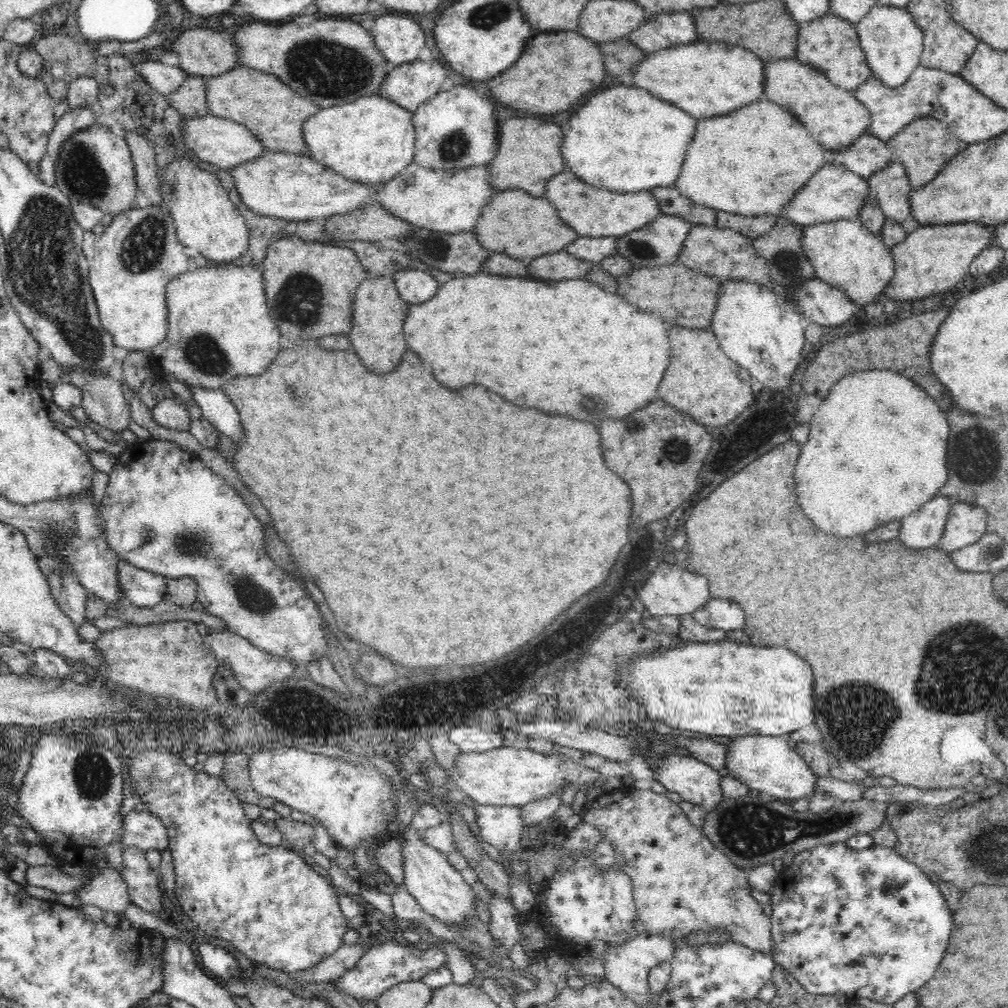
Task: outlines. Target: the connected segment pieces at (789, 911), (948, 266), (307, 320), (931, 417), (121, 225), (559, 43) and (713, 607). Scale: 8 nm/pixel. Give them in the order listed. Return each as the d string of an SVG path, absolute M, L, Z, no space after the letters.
M847 841L833 843L818 843L808 850L798 851L793 856L790 866L781 872L771 893L771 923L774 937L775 962L792 975L806 990L815 995L837 995L854 998L876 999L878 1002L893 1004L896 999L906 996L908 993L915 993L923 984L926 984L938 970L938 964L946 952L948 936L952 928L952 910L940 889L935 885L929 876L913 862L900 856L894 848L883 847L873 843L870 848L856 850L848 846Z
M976 223L931 225L918 227L890 249L894 263L894 278L882 289L877 300L904 302L904 300L930 300L940 296L961 282L969 264L984 248L990 247L990 226Z
M300 234L294 235L286 239L280 239L270 246L267 250L268 256L263 260L261 266L262 283L264 285L264 292L267 298L269 313L271 319L278 325L281 336L285 336L291 342L302 343L309 341L317 341L322 337L328 335L348 335L352 326L353 302L358 286L365 282L369 273L363 267L361 260L356 256L353 250L344 248L335 243L321 244L320 242L307 242Z
M864 370L848 373L832 386L830 394L824 398L824 404L818 408L818 412L812 418L812 434L810 440L804 444L800 460L796 464L796 492L798 502L804 510L804 514L822 530L828 534L840 534L840 536L854 536L868 530L874 530L874 526L886 524L890 520L901 520L907 514L918 510L922 503L936 496L946 482L946 444L948 444L948 422L942 412L942 408L934 402L930 394L926 392L917 382L911 378L902 376L894 370Z
M149 206L141 209L130 210L123 214L117 215L112 220L112 223L106 227L102 235L96 238L95 255L89 264L89 282L91 285L92 296L95 298L95 306L97 307L101 329L112 337L114 347L124 348L124 350L135 352L151 352L159 345L162 345L168 328L168 311L166 306L166 287L174 278L189 272L188 259L189 256L184 253L185 247L178 241L176 228L174 227L173 219L165 207Z
M577 30L534 32L519 56L514 66L496 78L486 80L490 96L506 108L534 114L558 114L568 110L570 104L574 104L584 92L592 90L604 78L599 46Z
M711 597L704 606L700 606L692 614L692 617L702 626L725 630L726 632L742 629L746 625L744 616L746 614L738 604L734 604L730 600L714 597Z

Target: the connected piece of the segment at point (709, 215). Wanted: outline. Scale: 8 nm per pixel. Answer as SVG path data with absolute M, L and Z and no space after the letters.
M676 186L652 188L654 200L662 215L680 217L692 225L717 226L717 211L680 196Z

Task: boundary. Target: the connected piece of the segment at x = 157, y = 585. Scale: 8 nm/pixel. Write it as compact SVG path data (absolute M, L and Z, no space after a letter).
M118 561L117 585L124 599L136 606L151 607L167 596L165 577Z

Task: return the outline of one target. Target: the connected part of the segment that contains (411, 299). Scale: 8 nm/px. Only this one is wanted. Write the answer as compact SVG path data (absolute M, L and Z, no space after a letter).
M407 269L391 276L399 297L411 305L419 305L430 300L438 290L438 282L430 269Z

